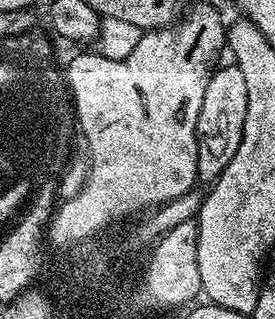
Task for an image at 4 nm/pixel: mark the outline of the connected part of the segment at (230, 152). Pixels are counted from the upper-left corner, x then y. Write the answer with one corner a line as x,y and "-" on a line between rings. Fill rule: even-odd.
234,65
217,66
210,77
210,85
206,85
206,97
202,97
202,113
198,113
198,176
201,180
215,181
224,172
226,165
234,161
234,153
238,153
238,145
242,141
242,133
246,125
246,80
242,77
242,69

